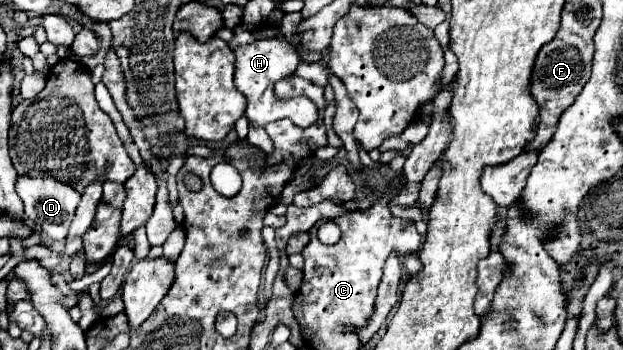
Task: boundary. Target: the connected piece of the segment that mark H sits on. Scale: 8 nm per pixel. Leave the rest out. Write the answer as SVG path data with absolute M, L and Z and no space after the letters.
M263 23L255 29L241 29L235 27L235 39L229 47L235 51L235 85L247 97L247 111L251 127L265 127L271 121L289 117L299 127L309 127L317 121L317 107L307 97L295 97L287 101L279 101L273 93L273 85L291 75L299 65L299 57L295 55L293 47L287 41L273 41L279 35L279 27L271 23Z

